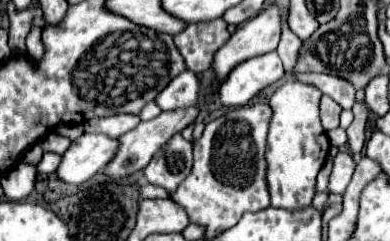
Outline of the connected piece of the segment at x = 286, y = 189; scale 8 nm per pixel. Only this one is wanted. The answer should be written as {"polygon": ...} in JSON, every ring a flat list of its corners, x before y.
{"polygon":[[299,80,285,82,271,96,273,118,267,136,267,184,271,194,271,206,291,212,305,210,313,204,315,178,329,154,329,138,319,120,321,92,315,86]]}

